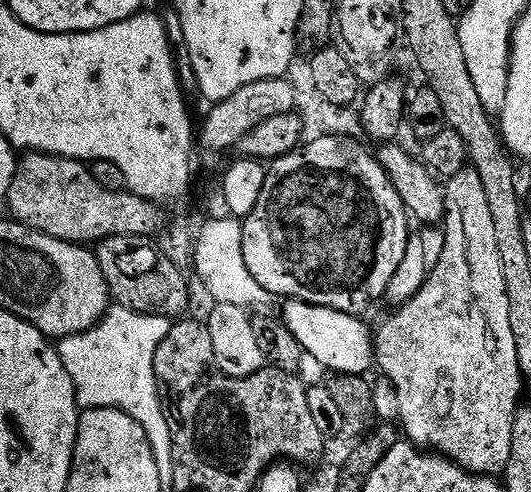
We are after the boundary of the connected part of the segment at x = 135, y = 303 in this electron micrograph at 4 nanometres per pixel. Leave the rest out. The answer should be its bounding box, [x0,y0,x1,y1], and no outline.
[96,235,190,319]

